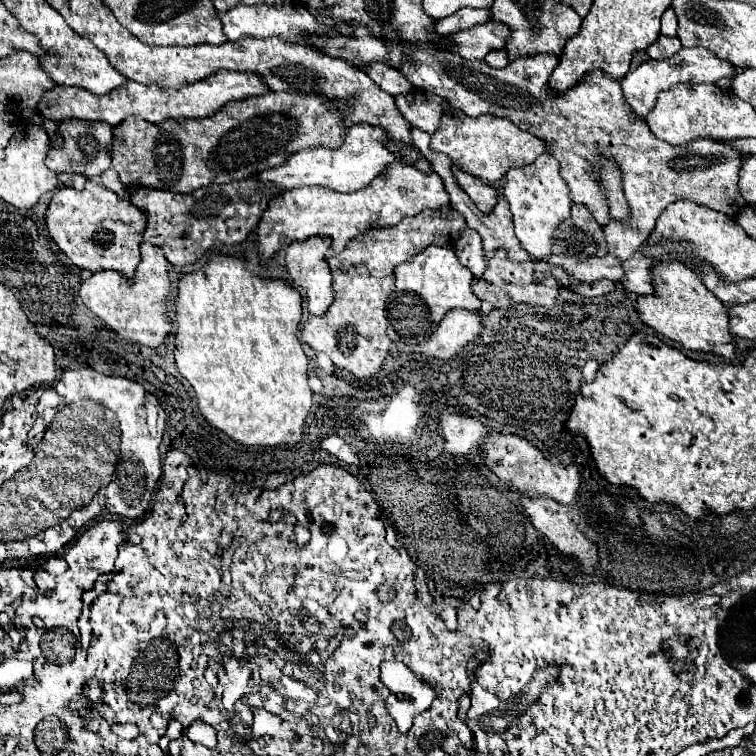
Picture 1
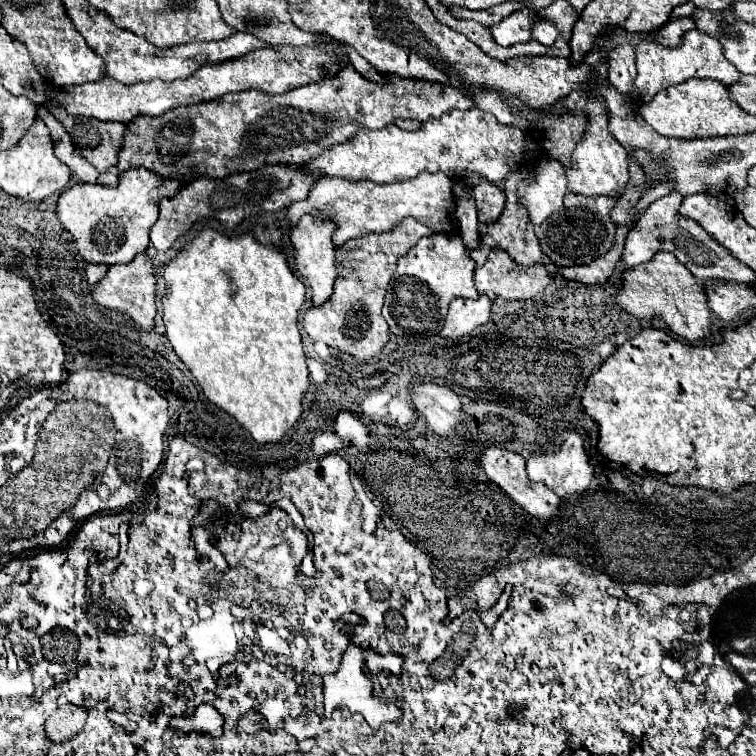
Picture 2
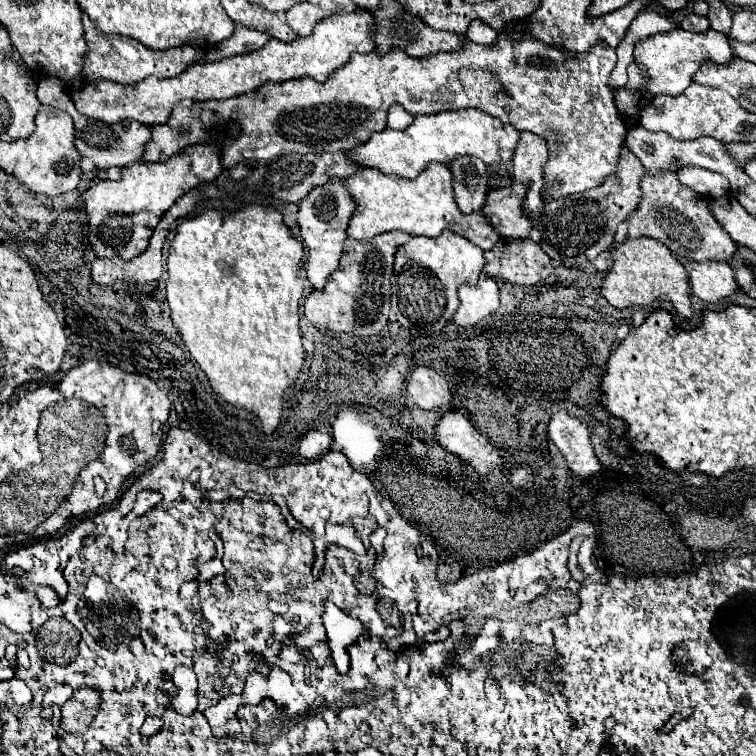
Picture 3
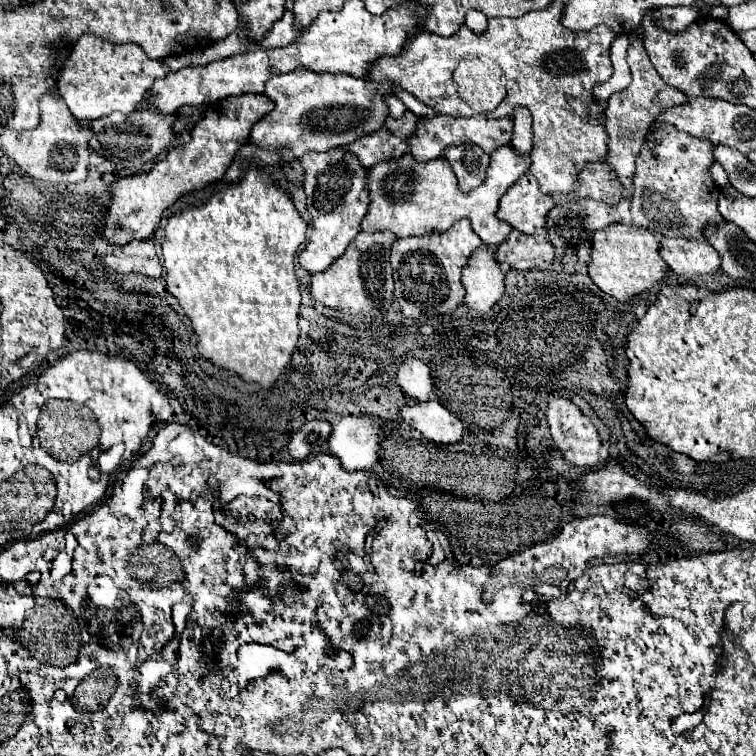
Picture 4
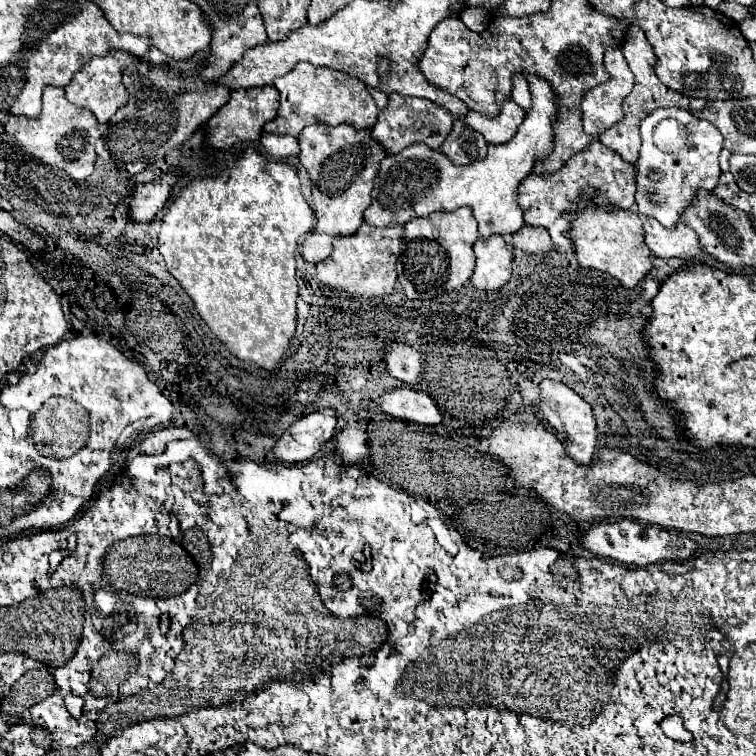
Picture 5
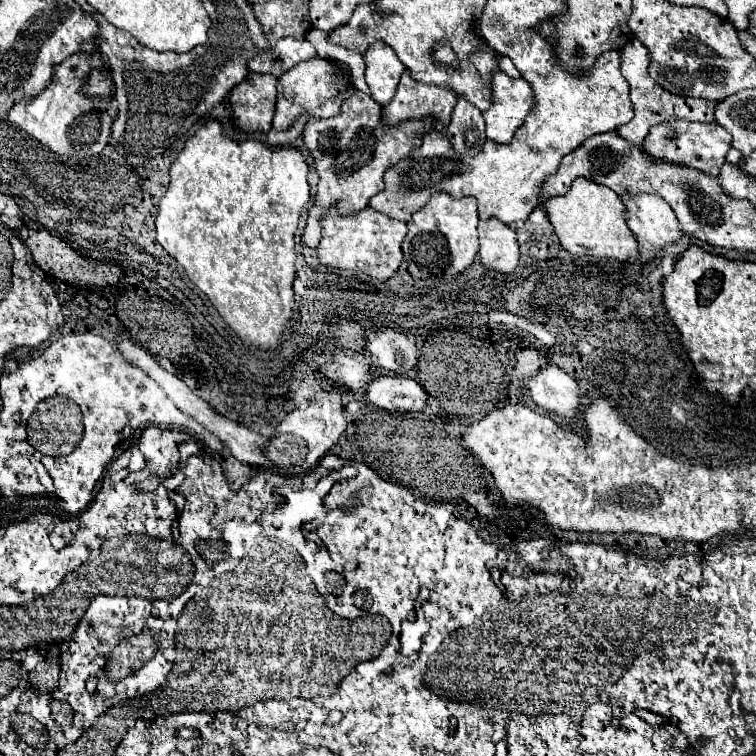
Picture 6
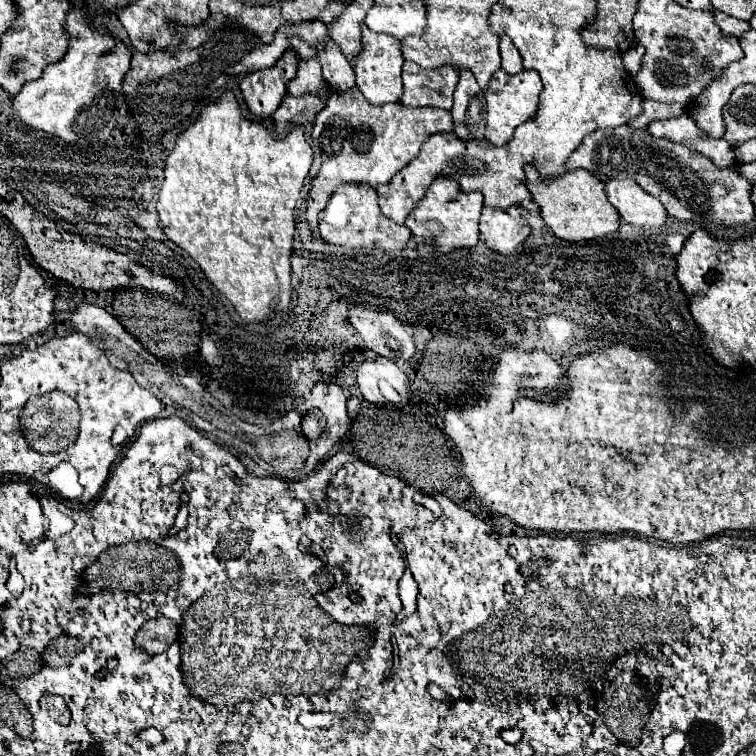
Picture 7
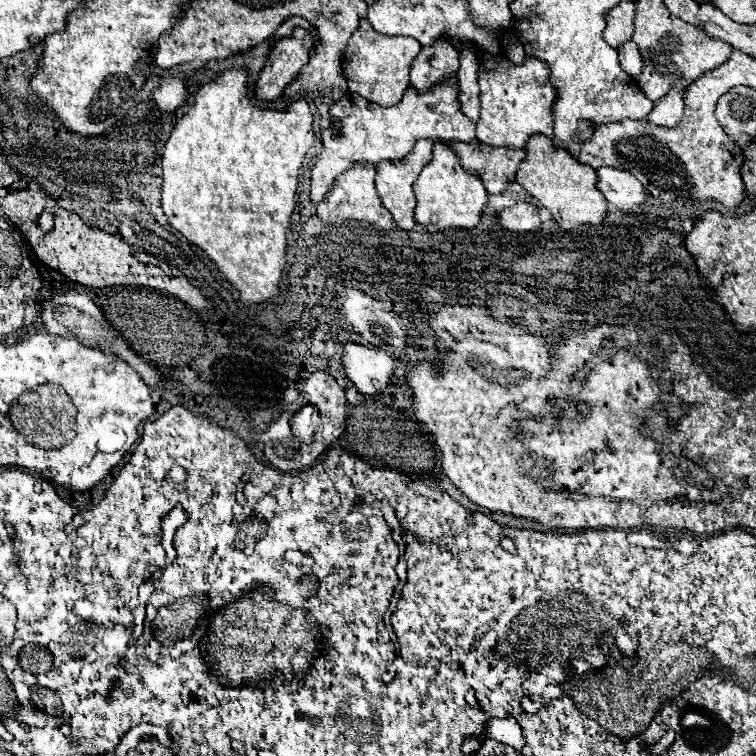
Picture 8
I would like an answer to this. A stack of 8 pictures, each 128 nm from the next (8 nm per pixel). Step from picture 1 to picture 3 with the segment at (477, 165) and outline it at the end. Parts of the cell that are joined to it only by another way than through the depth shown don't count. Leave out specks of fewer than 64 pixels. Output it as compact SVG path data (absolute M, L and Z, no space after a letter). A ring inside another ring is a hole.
M458 110L458 112L440 112L430 116L416 116L414 122L406 130L392 130L386 128L384 132L374 132L370 140L348 154L362 166L362 168L378 168L384 174L398 174L402 178L418 176L428 162L440 162L450 166L454 156L472 154L482 158L488 166L504 164L512 160L516 142L520 132L510 126L502 124L498 118L482 112L482 110Z

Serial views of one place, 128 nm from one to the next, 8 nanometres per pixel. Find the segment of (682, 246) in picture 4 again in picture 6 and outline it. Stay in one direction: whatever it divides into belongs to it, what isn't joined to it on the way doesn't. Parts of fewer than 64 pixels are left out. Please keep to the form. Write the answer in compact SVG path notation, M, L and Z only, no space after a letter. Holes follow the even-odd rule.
M620 194L626 208L626 224L636 238L664 248L680 238L680 228L674 212L664 198L656 194Z

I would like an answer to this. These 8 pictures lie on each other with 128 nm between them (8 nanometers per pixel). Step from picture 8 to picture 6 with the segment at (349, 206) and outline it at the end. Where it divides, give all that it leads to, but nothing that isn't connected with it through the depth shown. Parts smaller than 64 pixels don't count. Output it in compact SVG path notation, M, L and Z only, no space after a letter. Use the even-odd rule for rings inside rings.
M366 206L360 212L342 216L336 208L330 208L322 218L322 242L316 252L320 263L342 271L357 271L370 278L388 280L400 268L402 242L406 236L406 224L394 220Z

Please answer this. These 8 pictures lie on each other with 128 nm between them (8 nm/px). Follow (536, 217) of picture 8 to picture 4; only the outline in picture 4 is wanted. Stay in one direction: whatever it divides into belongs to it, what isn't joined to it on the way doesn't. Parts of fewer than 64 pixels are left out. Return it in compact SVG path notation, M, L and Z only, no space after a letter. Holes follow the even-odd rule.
M482 244L468 260L462 284L466 288L464 302L474 310L488 310L504 294L504 272L496 260L496 248Z

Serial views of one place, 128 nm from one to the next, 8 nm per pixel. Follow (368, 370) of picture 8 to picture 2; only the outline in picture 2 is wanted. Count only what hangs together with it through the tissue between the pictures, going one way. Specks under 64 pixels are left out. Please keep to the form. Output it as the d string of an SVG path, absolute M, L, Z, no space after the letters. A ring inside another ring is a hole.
M486 446L478 454L478 466L486 472L486 476L488 476L490 482L498 484L528 514L532 514L532 516L536 516L540 520L546 520L546 518L550 518L558 510L560 498L550 488L546 488L542 482L528 480L528 476L526 476L526 460L520 454L508 452L508 450L498 448L498 446Z

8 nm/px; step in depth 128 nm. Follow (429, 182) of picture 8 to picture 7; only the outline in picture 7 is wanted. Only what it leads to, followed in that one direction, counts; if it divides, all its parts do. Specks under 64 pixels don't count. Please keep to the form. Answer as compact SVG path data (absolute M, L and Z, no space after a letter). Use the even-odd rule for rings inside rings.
M436 176L428 186L424 198L418 200L416 208L406 218L406 226L416 238L420 256L431 259L438 254L450 253L454 249L476 246L480 236L478 225L482 206L484 204L480 192L464 192L458 180L450 176Z

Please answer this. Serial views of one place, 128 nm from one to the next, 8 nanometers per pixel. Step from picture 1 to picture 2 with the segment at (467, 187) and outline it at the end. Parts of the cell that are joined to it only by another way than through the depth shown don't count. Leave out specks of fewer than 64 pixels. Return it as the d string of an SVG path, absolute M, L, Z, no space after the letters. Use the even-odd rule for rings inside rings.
M480 182L474 186L474 196L478 204L480 224L494 224L506 206L506 194L490 182Z

